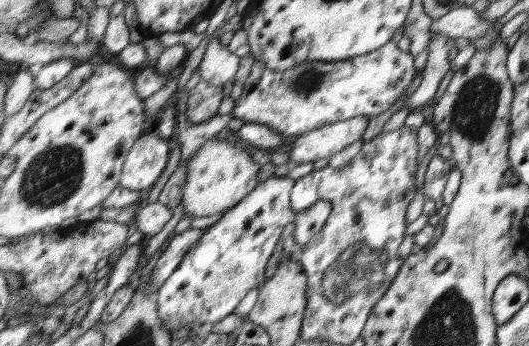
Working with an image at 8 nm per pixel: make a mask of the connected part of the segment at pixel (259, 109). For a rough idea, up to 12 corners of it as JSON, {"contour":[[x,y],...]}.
{"contour":[[395,41],[273,71],[230,114],[299,136],[377,117],[419,74]]}

